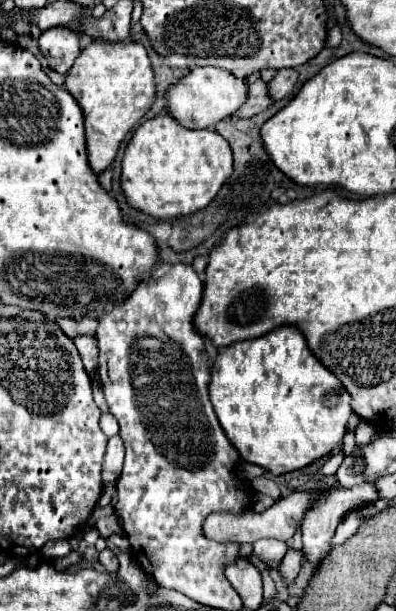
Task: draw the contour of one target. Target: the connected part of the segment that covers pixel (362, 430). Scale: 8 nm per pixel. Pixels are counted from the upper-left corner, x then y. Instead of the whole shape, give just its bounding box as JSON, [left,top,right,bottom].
[355,421,375,445]

